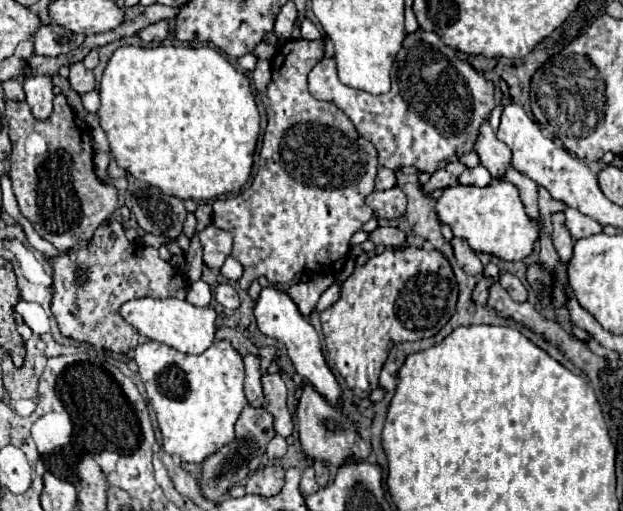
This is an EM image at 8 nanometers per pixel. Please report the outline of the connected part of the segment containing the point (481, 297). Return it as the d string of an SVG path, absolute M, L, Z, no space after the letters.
M481 278L479 282L477 282L477 286L475 286L475 290L473 290L473 302L477 302L477 304L481 304L481 306L485 306L487 304L487 294L489 294L489 286L493 284L493 282L497 282L497 278Z

